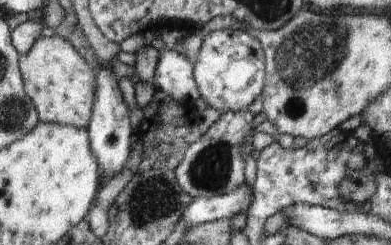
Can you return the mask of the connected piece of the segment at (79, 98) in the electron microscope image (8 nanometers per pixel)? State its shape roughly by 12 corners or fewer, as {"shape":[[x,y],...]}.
{"shape":[[66,38],[20,56],[41,122],[87,129],[94,72]]}

